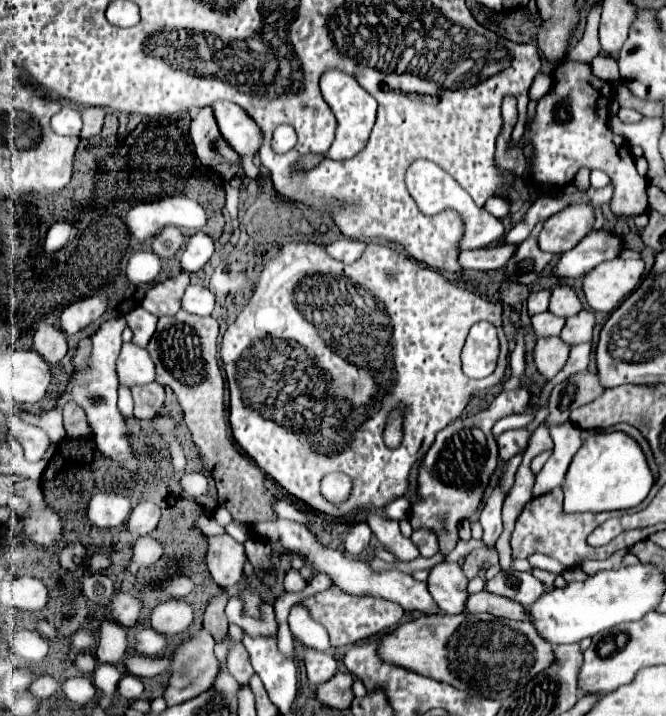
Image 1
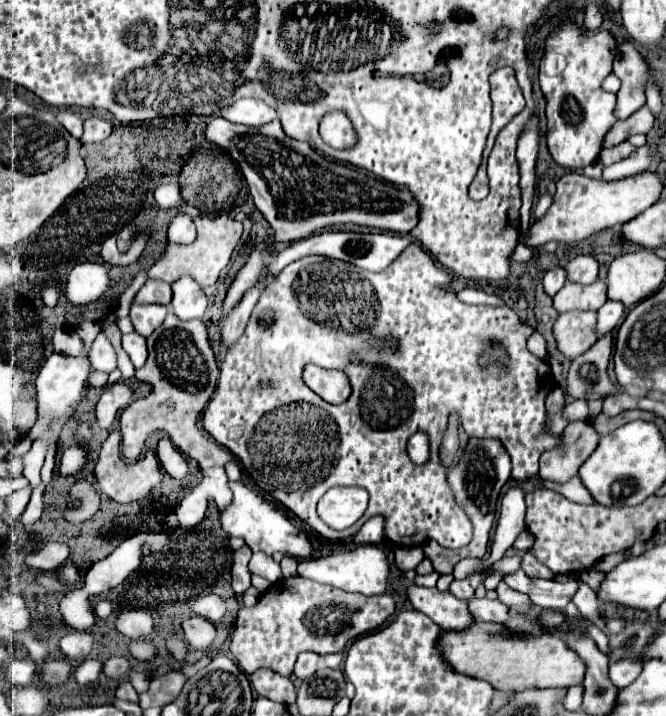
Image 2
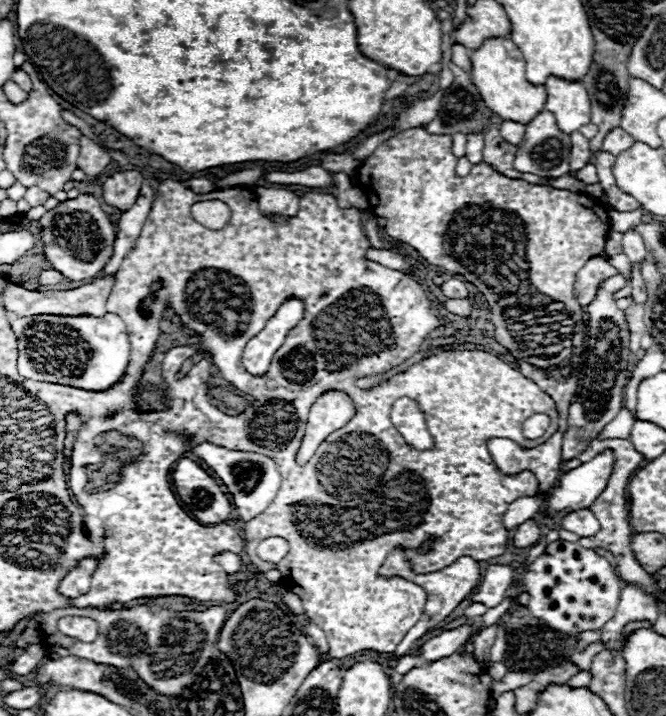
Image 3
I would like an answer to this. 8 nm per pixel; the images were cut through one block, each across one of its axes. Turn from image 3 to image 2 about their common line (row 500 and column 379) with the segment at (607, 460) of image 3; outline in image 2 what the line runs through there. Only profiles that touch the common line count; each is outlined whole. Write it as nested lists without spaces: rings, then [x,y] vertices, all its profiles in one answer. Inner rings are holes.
[[[360,544],[350,552],[338,552],[326,558],[312,558],[302,560],[298,564],[298,576],[320,582],[320,584],[332,584],[336,588],[342,588],[346,592],[358,592],[364,596],[378,596],[384,594],[388,584],[388,560],[386,554],[374,546],[374,544]]]

